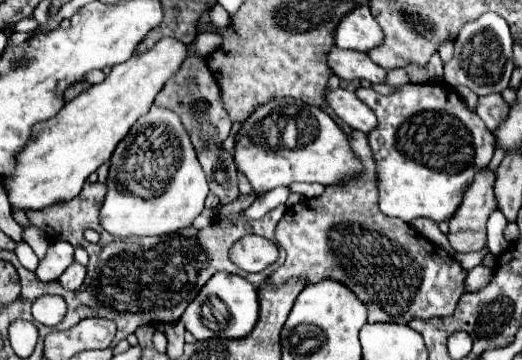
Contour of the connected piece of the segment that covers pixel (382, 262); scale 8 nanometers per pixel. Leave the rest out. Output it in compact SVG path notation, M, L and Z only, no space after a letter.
M354 131L348 139L364 163L364 173L350 185L326 187L320 197L288 207L276 227L276 243L286 249L286 261L274 271L270 285L278 287L294 277L304 279L306 285L322 279L340 281L368 307L368 323L408 323L410 319L452 315L458 299L466 293L466 271L440 245L428 243L410 223L382 215L378 209L378 171L368 137Z

